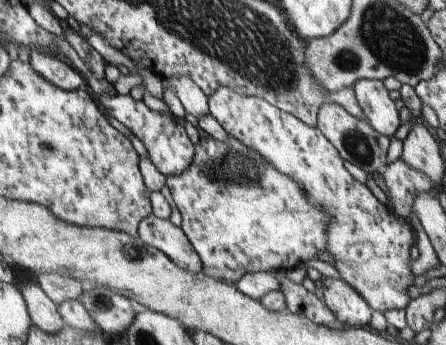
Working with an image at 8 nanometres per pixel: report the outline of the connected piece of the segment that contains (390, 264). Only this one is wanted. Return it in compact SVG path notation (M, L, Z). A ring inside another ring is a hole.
M220 87L215 93L208 96L209 111L219 125L235 139L245 143L248 147L260 152L276 168L292 177L296 183L308 193L309 200L317 207L325 207L329 213L328 227L328 252L333 257L333 266L341 275L345 283L349 283L365 301L371 306L372 311L385 313L389 309L405 309L412 301L407 289L413 286L413 271L411 271L411 259L409 249L415 243L415 235L411 231L410 221L393 214L361 181L353 179L349 171L343 167L343 159L336 146L317 127L309 127L304 120L297 116L275 107L268 100L255 96L242 96L239 92L229 87Z

